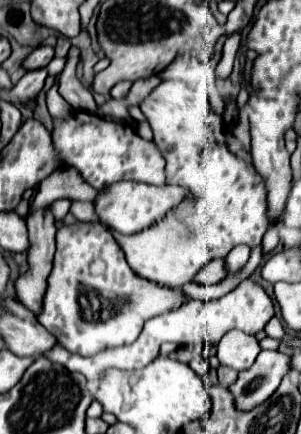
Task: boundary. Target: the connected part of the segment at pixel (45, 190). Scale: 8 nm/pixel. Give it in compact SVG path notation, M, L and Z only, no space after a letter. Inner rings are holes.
M60 167L40 183L40 191L34 203L30 205L30 209L48 207L58 199L94 203L96 197L98 197L98 189L90 187L74 167Z

